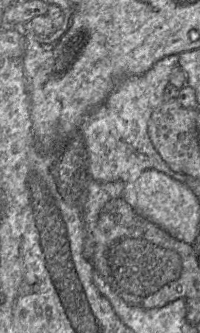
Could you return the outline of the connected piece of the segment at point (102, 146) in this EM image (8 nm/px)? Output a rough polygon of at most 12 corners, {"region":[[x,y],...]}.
{"region":[[179,56],[123,78],[84,120],[89,177],[157,170],[148,122]]}

